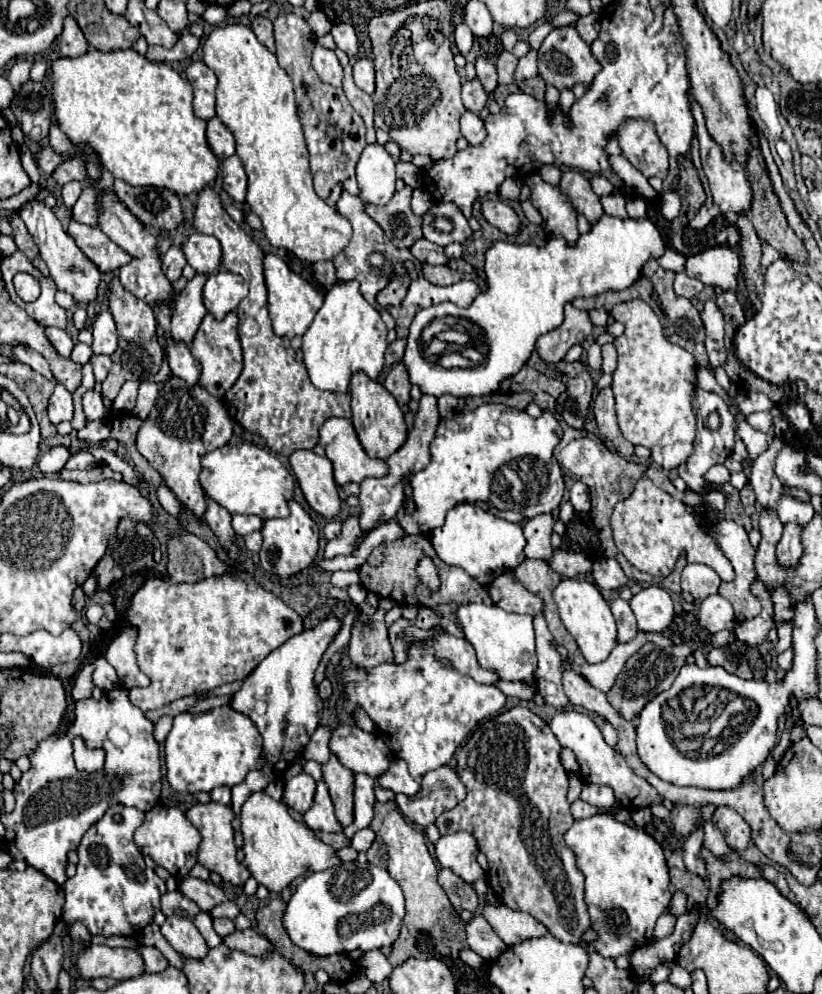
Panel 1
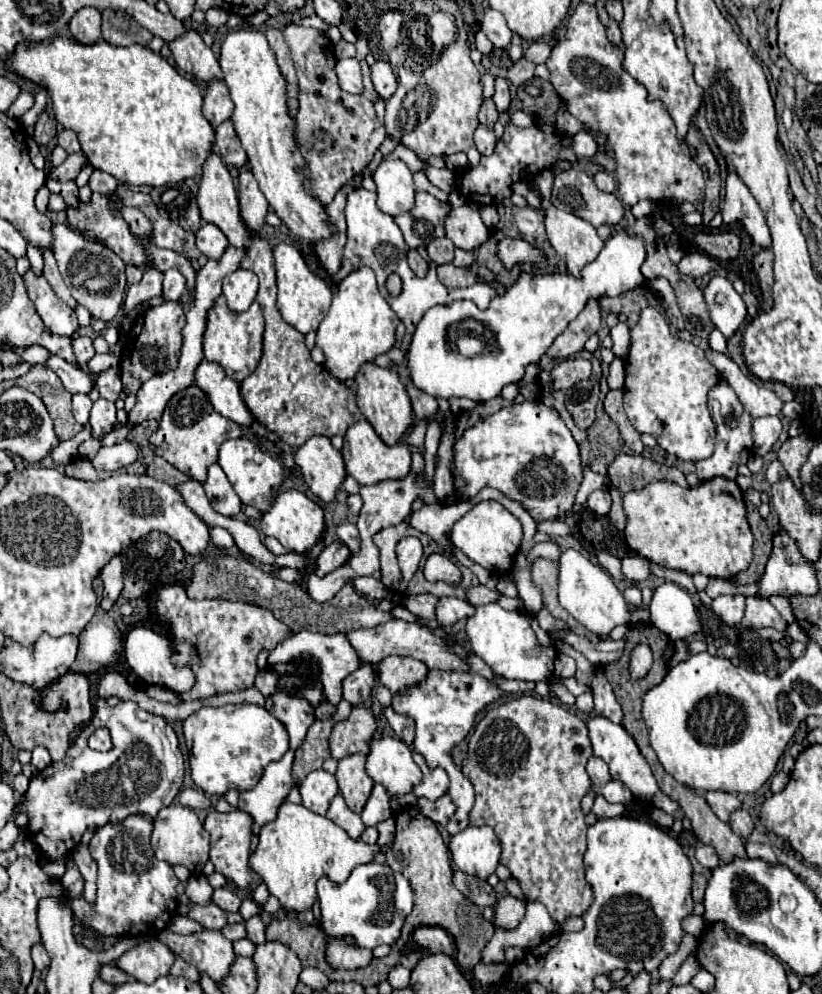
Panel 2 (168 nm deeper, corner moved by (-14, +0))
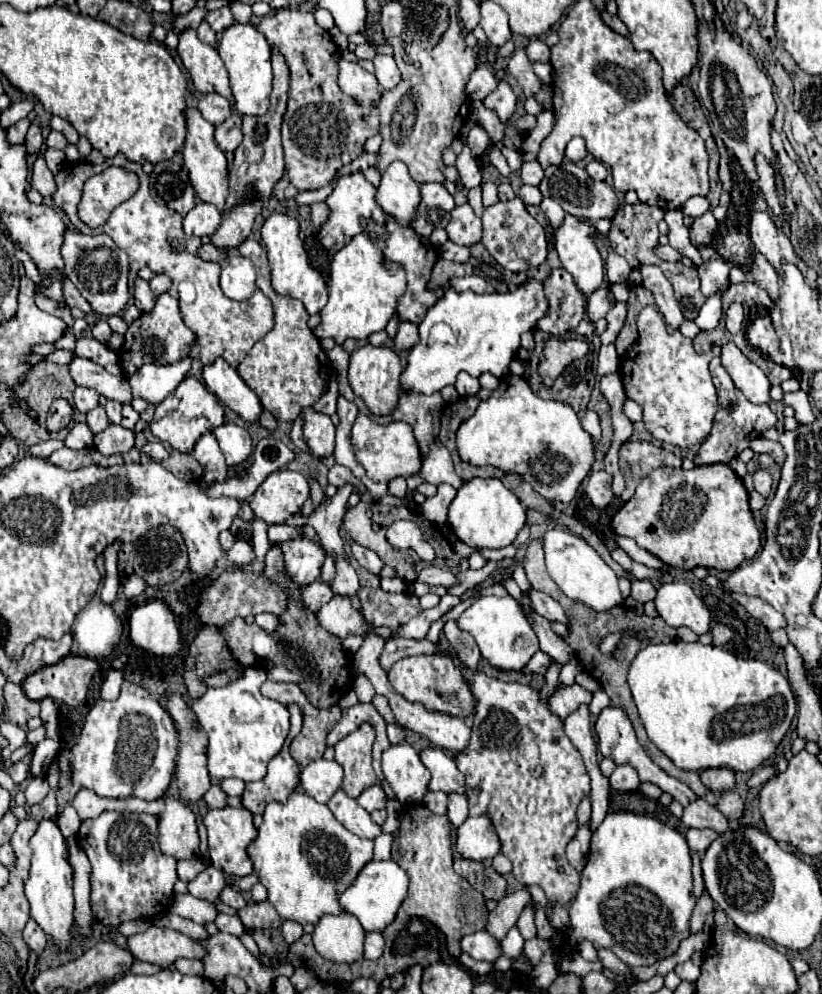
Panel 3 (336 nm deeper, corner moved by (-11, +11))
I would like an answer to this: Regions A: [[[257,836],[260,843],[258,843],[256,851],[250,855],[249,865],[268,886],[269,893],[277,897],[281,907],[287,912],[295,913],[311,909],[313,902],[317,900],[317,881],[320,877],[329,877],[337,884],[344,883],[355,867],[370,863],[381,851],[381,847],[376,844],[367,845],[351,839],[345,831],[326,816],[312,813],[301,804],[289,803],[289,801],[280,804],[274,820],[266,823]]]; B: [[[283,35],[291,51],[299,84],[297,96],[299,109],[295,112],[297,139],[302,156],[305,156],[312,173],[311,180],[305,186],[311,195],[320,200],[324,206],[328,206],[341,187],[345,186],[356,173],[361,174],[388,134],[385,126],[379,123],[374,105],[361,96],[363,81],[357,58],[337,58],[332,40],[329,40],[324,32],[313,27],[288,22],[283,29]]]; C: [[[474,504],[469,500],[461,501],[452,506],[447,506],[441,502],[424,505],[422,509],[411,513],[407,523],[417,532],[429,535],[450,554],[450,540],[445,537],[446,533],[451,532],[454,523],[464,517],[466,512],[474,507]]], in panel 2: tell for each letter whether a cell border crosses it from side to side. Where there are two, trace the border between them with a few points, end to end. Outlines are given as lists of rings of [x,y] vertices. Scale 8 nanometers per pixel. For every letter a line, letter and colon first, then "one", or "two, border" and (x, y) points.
A: one
B: two, border (337, 58), (334, 63), (337, 83), (350, 93), (360, 94)
C: one

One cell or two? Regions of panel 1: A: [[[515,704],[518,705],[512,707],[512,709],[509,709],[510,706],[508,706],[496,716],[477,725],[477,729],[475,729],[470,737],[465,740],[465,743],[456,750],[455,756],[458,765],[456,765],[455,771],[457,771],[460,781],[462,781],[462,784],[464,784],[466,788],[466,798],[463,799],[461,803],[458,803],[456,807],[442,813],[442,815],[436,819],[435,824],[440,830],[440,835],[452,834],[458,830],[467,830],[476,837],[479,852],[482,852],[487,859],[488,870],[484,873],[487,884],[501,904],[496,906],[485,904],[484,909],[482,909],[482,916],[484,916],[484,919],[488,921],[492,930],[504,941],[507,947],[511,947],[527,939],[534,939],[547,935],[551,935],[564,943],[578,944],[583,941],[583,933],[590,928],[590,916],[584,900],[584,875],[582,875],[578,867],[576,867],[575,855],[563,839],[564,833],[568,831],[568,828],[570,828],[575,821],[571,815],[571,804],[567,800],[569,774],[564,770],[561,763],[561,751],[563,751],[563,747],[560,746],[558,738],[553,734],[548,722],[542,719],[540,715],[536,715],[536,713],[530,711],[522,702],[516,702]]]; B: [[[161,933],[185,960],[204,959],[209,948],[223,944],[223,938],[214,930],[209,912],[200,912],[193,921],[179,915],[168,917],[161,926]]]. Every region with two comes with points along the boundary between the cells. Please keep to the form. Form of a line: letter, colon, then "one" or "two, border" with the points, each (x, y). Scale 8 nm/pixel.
A: two, border (501, 904), (514, 910), (524, 910), (538, 920), (546, 928), (548, 934)
B: two, border (193, 921), (193, 924), (209, 947)

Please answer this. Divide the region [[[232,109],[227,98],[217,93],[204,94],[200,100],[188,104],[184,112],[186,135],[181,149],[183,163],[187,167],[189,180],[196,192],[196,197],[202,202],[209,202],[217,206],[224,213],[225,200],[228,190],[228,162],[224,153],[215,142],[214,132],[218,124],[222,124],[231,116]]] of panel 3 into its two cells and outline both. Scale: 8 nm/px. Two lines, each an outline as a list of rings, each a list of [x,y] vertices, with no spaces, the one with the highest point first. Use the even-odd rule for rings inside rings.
[[[217,93],[204,94],[194,104],[203,118],[215,127],[227,120],[232,113],[230,102]]]
[[[190,103],[184,112],[186,122],[186,135],[181,149],[183,163],[187,167],[189,180],[196,192],[196,197],[202,202],[209,202],[217,206],[220,212],[224,213],[225,200],[228,190],[228,162],[224,153],[215,142],[215,126],[207,122],[199,112],[195,104]]]

